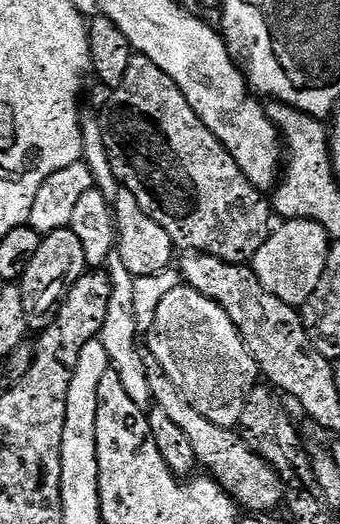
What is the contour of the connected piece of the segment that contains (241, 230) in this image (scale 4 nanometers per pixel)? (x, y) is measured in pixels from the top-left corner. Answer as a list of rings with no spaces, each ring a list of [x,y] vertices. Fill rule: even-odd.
[[[140,55],[131,57],[130,62],[127,63],[126,73],[112,91],[114,93],[110,95],[109,102],[105,105],[105,118],[101,121],[102,142],[100,141],[100,144],[103,146],[106,158],[111,163],[111,171],[117,176],[118,186],[131,191],[131,195],[135,195],[135,199],[139,199],[139,207],[143,207],[143,211],[147,215],[151,215],[151,219],[155,219],[155,223],[159,223],[159,227],[163,231],[167,231],[167,235],[171,235],[173,244],[178,250],[190,253],[209,253],[213,257],[218,257],[220,261],[230,261],[236,265],[252,262],[253,256],[259,251],[259,247],[263,247],[263,243],[269,238],[271,232],[271,224],[269,225],[270,202],[267,200],[266,194],[255,188],[247,179],[247,175],[243,175],[243,171],[235,163],[235,159],[225,149],[225,144],[204,125],[199,119],[199,115],[195,115],[191,103],[187,103],[185,92],[173,82],[171,75],[167,75],[155,63],[151,63],[151,59]]]

